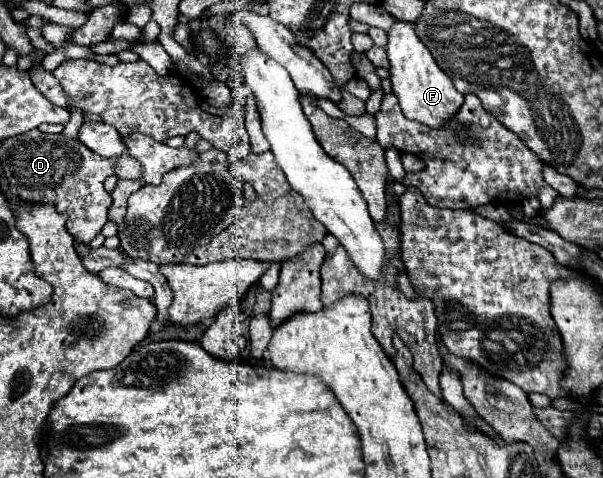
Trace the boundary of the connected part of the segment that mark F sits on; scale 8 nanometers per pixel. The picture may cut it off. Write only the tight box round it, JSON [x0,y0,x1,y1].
[388,20,464,128]

